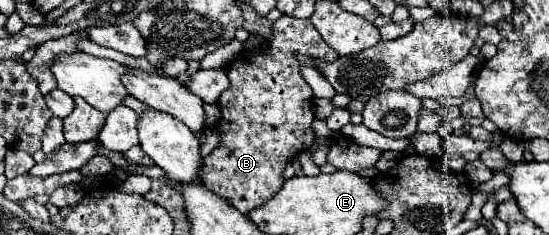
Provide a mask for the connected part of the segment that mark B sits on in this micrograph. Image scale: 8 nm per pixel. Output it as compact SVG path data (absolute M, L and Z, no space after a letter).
M282 16L274 22L272 42L268 42L264 52L254 54L242 50L226 68L230 88L217 102L222 110L218 124L222 144L204 158L202 182L210 192L246 216L266 204L282 188L286 162L310 150L316 140L310 128L314 120L312 90L300 76L300 60L296 54L324 62L338 58L336 50L330 50L330 46L322 42L322 36L314 30L310 20Z

